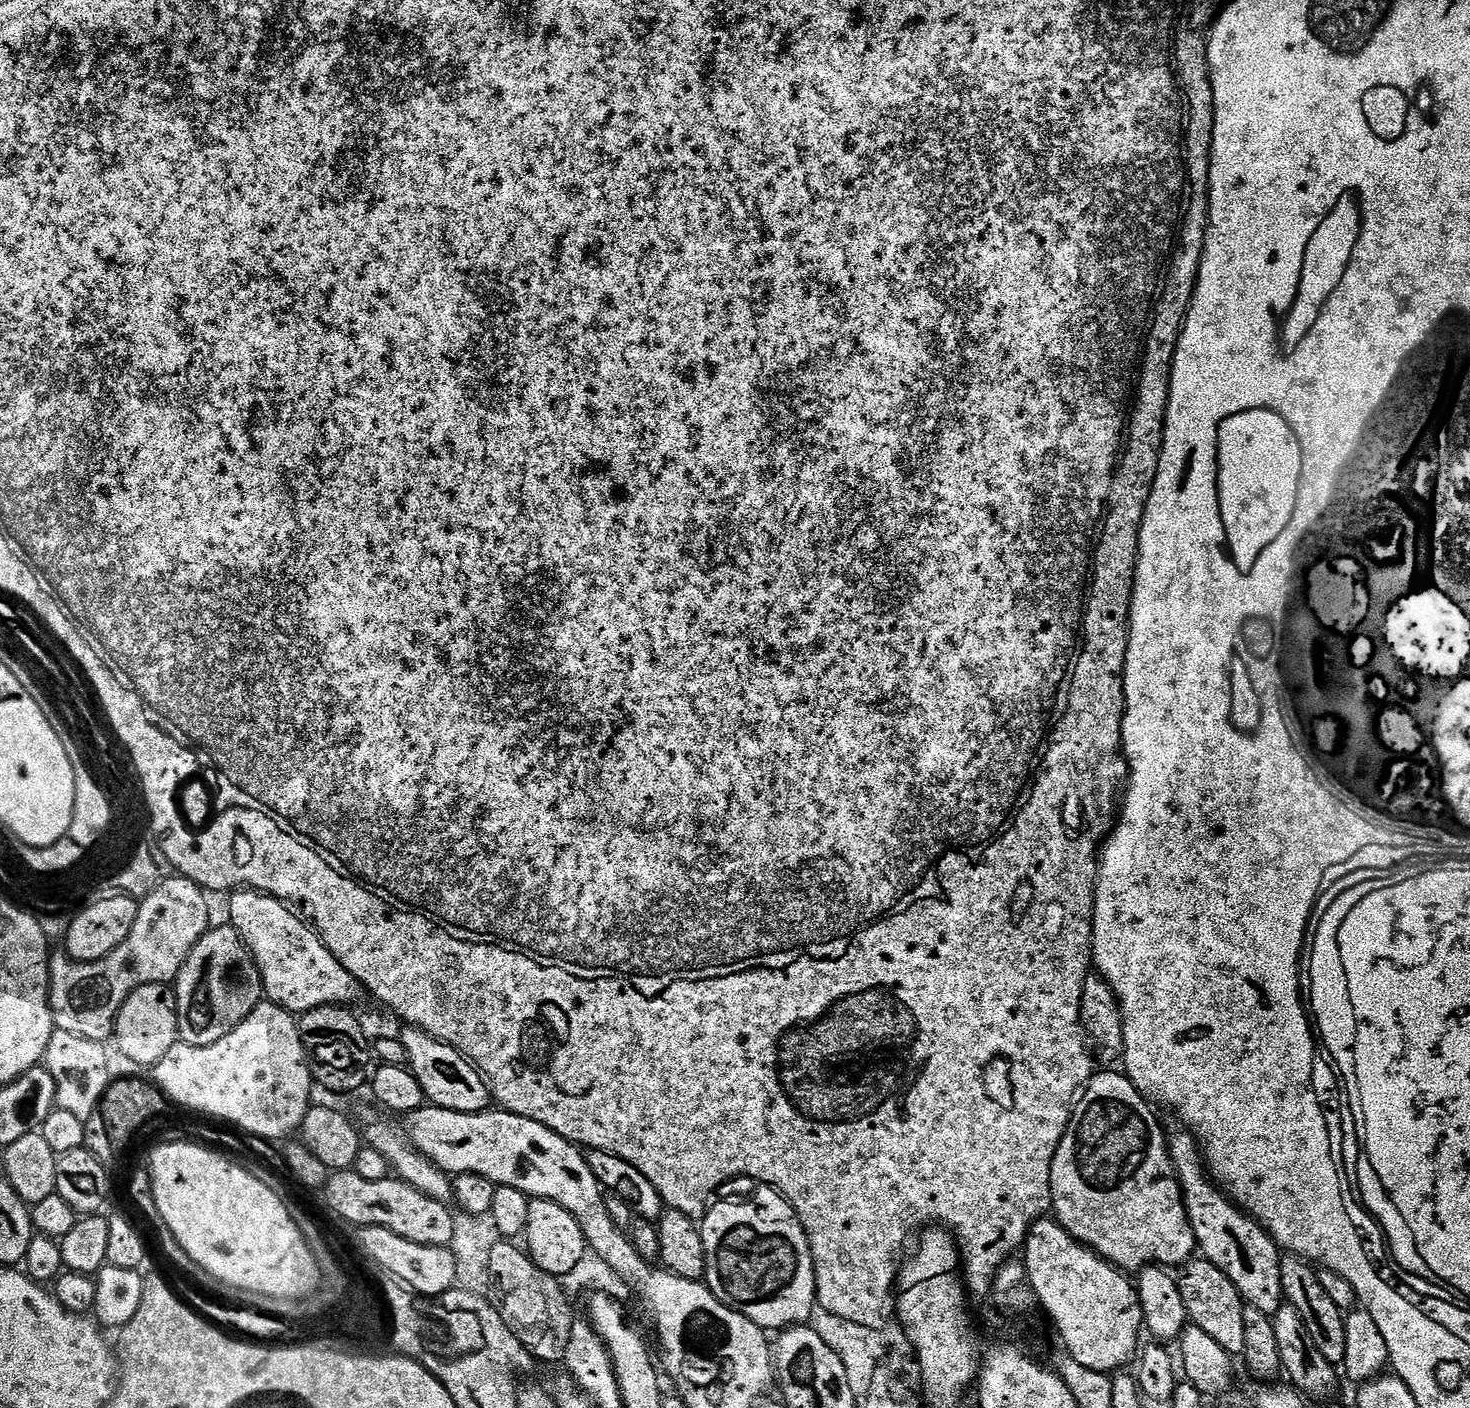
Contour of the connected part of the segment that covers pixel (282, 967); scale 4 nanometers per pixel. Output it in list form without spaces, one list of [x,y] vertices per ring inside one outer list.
[[[255,888],[236,890],[227,897],[230,908],[231,927],[238,930],[238,934],[246,942],[246,946],[252,952],[254,962],[260,971],[260,977],[264,983],[265,997],[279,1008],[293,1014],[303,1014],[314,1010],[318,1006],[327,1004],[351,1005],[351,1000],[356,1000],[362,993],[360,981],[351,976],[334,958],[331,950],[320,941],[320,936],[311,924],[300,919],[299,915],[282,900],[275,900],[264,892],[257,892]]]

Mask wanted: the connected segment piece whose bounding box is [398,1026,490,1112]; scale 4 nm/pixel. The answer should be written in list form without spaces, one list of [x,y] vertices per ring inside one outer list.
[[[408,1026],[404,1030],[404,1033],[399,1033],[398,1038],[406,1046],[407,1067],[414,1074],[414,1078],[418,1078],[418,1086],[422,1086],[424,1099],[431,1107],[455,1112],[482,1112],[489,1107],[488,1083],[468,1057],[454,1046],[434,1038],[420,1028]]]

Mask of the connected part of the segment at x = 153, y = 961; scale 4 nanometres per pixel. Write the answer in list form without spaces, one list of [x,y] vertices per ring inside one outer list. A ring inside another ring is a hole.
[[[173,875],[173,880],[164,878],[157,888],[147,897],[139,901],[138,918],[134,918],[134,926],[123,942],[106,958],[94,962],[74,960],[67,954],[53,955],[48,961],[48,1001],[52,1007],[52,1017],[57,1029],[61,1032],[78,1034],[82,1038],[90,1038],[101,1042],[107,1041],[115,1033],[116,1019],[130,994],[138,990],[138,986],[147,984],[171,985],[182,970],[186,958],[194,950],[194,946],[208,933],[207,900],[205,889],[183,876]]]

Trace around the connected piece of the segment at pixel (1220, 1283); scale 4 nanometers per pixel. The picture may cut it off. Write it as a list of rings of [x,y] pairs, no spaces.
[[[1193,1258],[1187,1264],[1181,1264],[1176,1276],[1176,1285],[1186,1302],[1188,1319],[1191,1325],[1201,1328],[1203,1333],[1210,1334],[1224,1351],[1233,1358],[1244,1355],[1246,1346],[1246,1325],[1242,1322],[1244,1299],[1238,1294],[1234,1282],[1214,1266],[1214,1262],[1203,1258]]]

